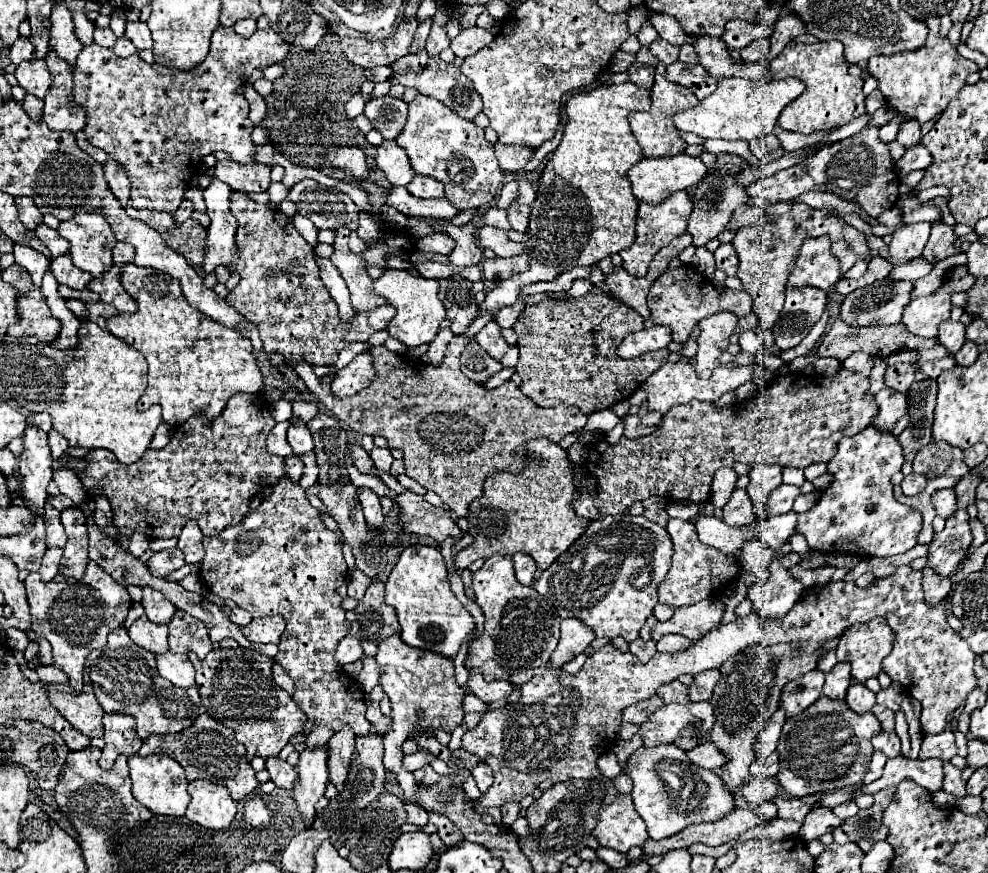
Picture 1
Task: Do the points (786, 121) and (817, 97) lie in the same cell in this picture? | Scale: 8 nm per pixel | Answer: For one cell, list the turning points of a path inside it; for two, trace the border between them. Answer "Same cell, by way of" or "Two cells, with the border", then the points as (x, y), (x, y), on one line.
Same cell, by way of (803, 106)

